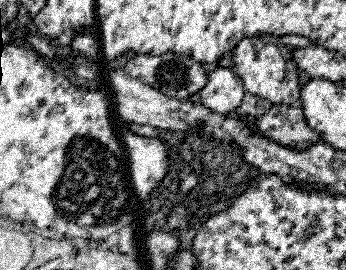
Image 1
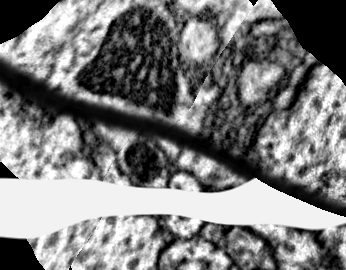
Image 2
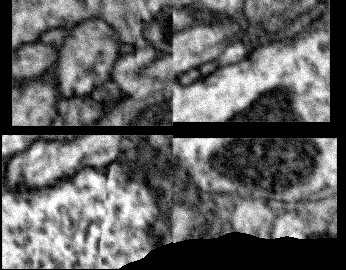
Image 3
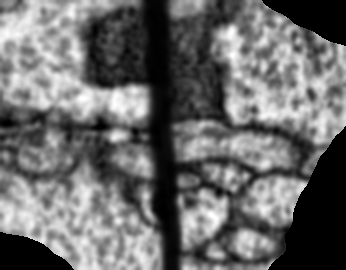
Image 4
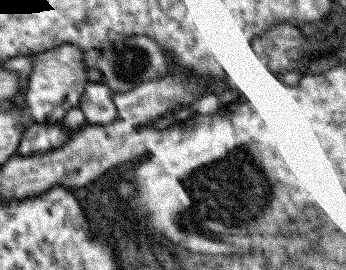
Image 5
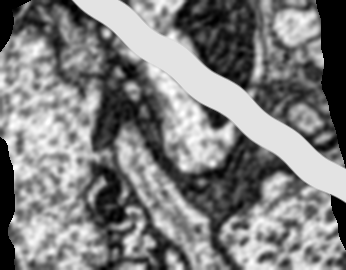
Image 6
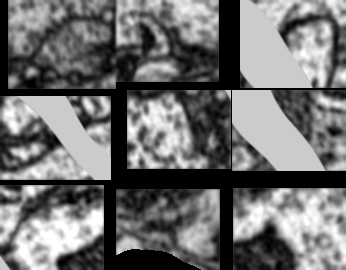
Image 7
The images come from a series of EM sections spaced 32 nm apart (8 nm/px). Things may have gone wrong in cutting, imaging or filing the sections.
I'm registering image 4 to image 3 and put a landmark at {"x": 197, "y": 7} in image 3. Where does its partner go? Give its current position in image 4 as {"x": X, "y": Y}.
{"x": 117, "y": 193}

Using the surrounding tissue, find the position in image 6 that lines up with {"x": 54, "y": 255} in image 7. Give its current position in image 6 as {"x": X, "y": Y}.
{"x": 211, "y": 133}

